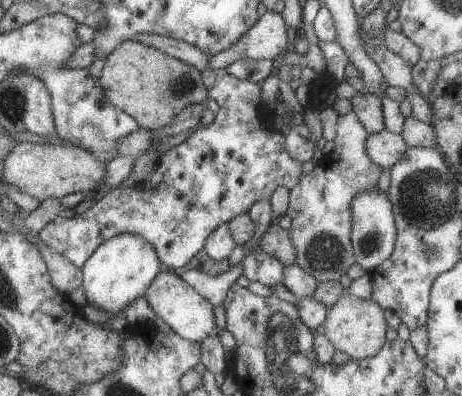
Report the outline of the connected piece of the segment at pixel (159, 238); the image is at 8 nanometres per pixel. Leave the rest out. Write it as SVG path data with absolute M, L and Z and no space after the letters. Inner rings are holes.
M206 68L201 72L201 81L206 87L207 98L214 99L219 106L207 127L194 130L182 143L160 155L158 165L148 180L138 186L109 189L81 215L54 218L37 232L39 239L80 269L88 256L105 240L120 233L130 233L141 236L151 244L163 269L175 271L184 267L203 248L206 237L219 224L246 213L256 201L268 201L275 188L294 188L301 177L301 164L288 154L285 136L264 124L261 85L233 77L225 69Z

